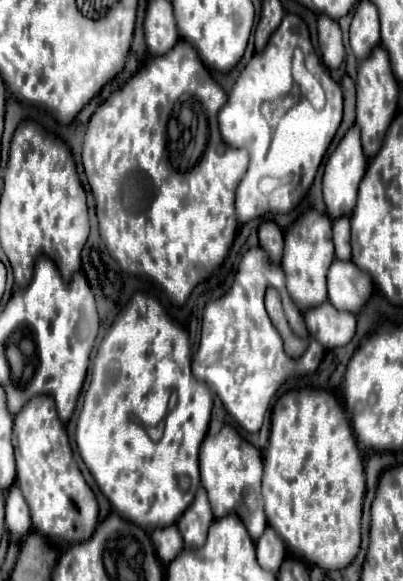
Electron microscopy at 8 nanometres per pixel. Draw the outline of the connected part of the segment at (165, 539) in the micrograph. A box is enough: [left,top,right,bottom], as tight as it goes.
[152,526,184,564]

